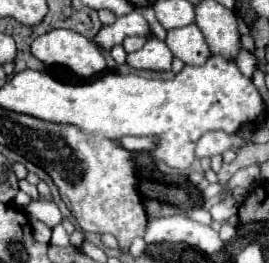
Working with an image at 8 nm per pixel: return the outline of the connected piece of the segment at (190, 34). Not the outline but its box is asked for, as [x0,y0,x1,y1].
[164,24,212,66]

